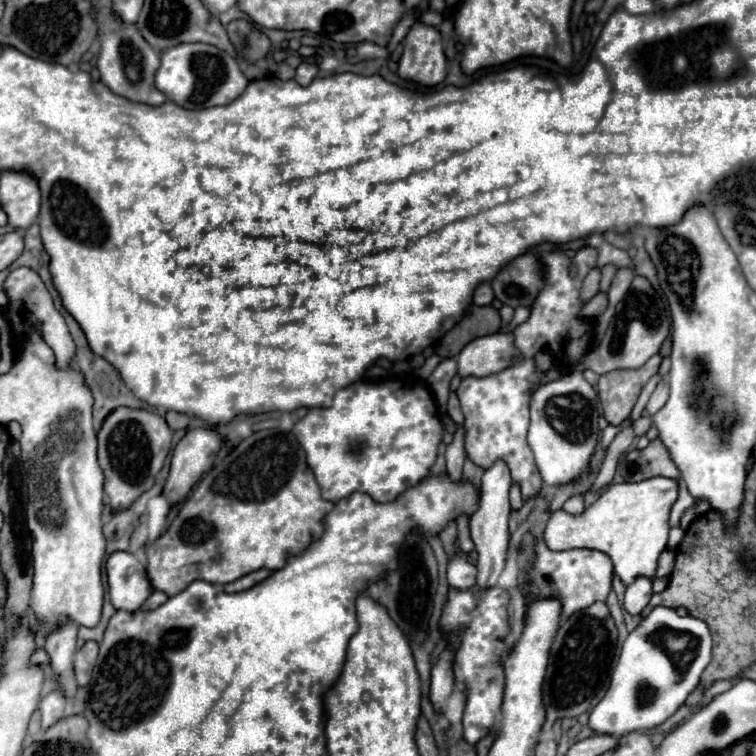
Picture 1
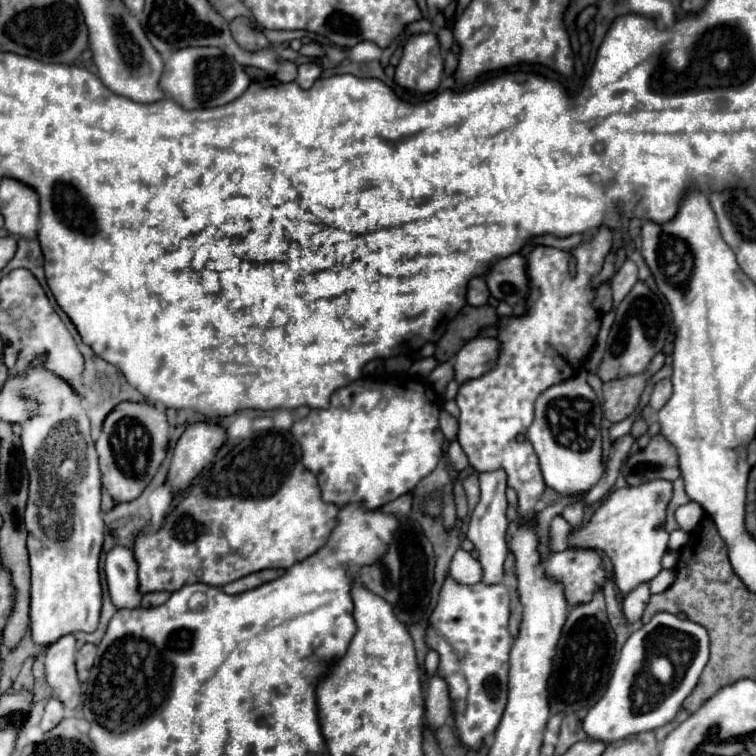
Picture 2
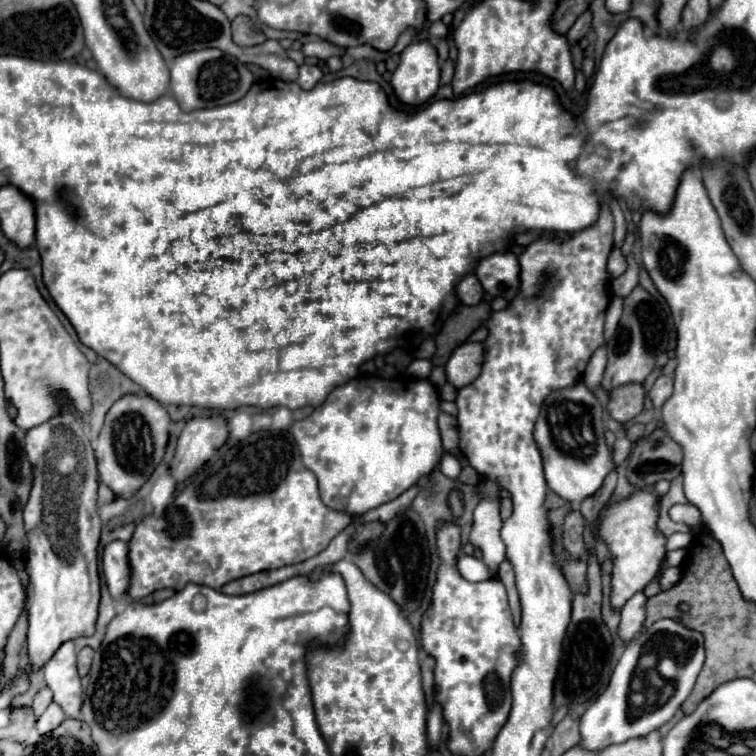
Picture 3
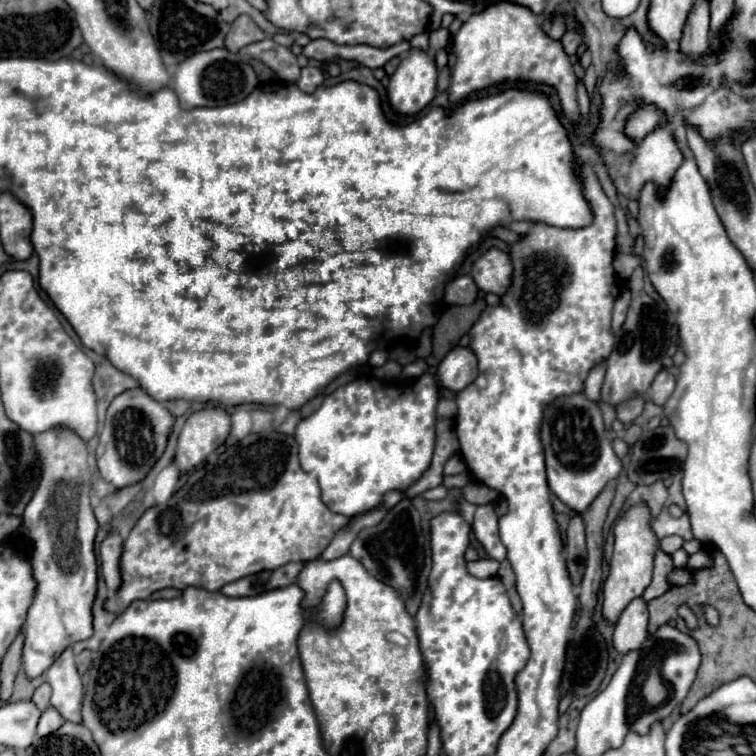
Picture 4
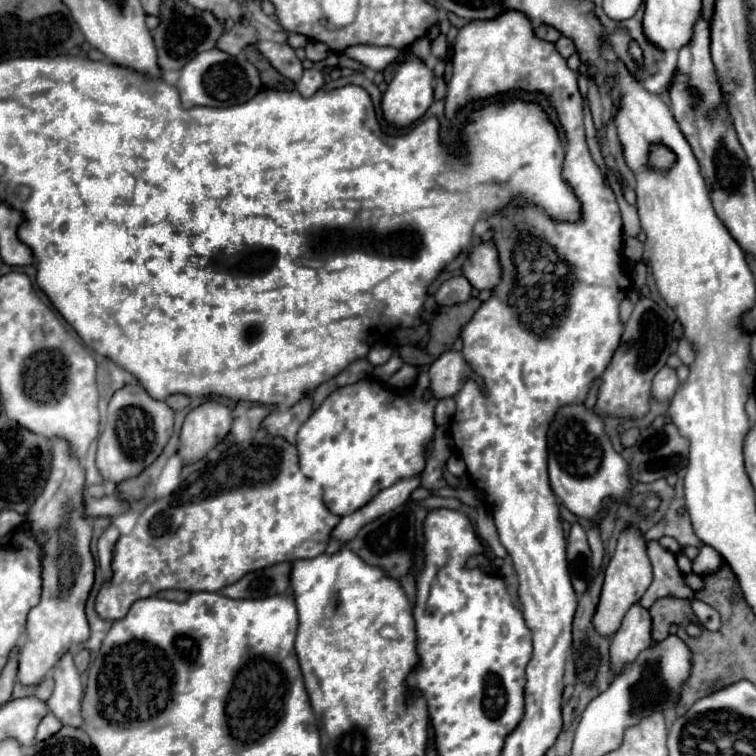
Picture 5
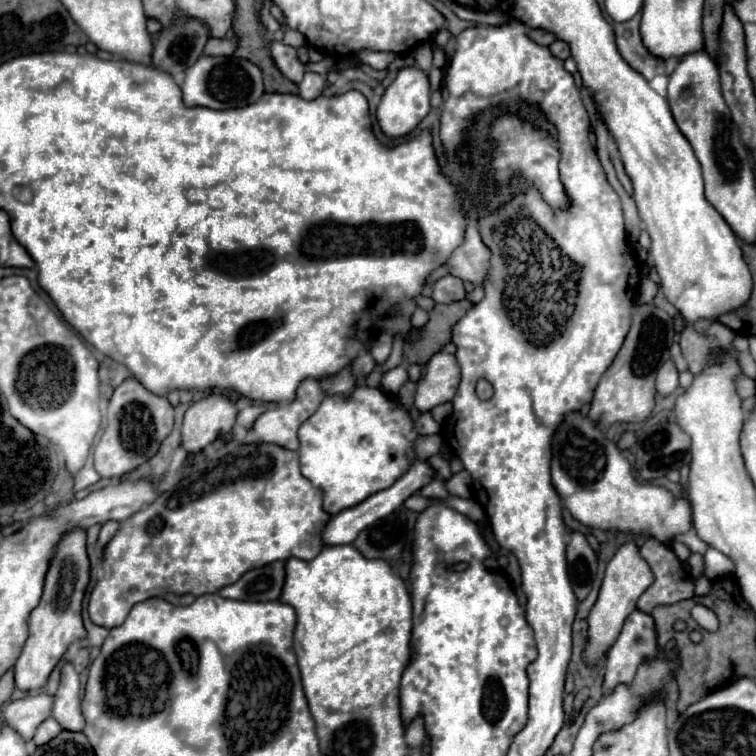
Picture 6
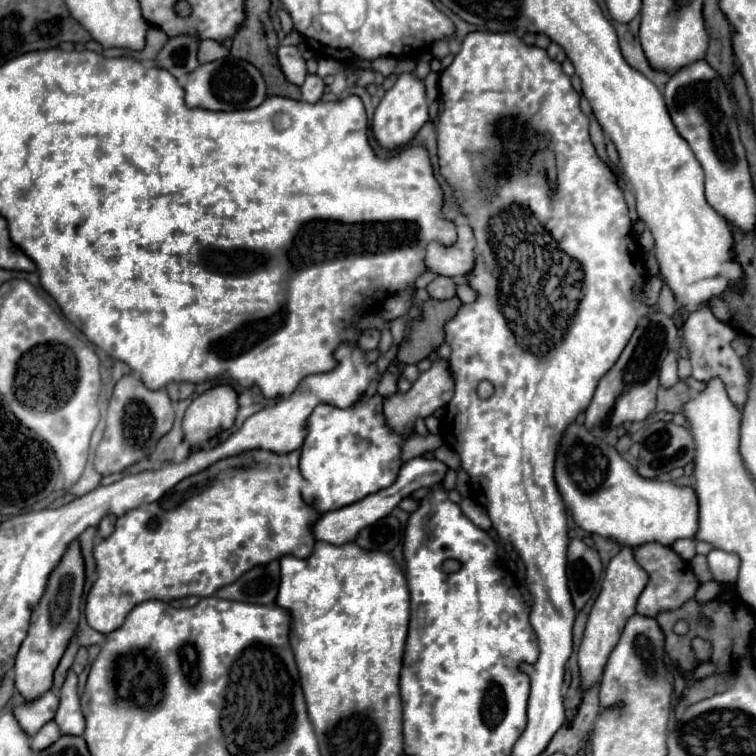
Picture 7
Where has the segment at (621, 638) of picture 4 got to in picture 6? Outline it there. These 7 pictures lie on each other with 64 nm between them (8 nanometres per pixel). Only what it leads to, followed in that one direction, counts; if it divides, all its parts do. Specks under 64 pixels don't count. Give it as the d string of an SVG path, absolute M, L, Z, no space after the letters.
M634 610L608 650L604 670L604 694L612 692L616 684L630 684L642 658L654 658L658 654L656 628L650 614Z

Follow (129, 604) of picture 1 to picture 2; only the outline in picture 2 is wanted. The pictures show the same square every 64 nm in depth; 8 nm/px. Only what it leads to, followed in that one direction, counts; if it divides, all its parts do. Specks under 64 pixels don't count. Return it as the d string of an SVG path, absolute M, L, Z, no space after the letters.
M116 546L106 554L104 562L108 592L116 608L138 608L142 592L138 584L138 564L130 548Z

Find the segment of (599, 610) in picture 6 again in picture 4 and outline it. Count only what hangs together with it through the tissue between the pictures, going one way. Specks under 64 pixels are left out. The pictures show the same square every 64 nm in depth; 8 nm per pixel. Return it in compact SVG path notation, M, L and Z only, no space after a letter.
M646 502L634 504L624 510L614 524L614 556L610 562L610 576L604 584L604 616L608 622L616 624L620 612L630 600L642 596L644 588L652 580L654 554L658 550L658 538L650 528L650 508Z

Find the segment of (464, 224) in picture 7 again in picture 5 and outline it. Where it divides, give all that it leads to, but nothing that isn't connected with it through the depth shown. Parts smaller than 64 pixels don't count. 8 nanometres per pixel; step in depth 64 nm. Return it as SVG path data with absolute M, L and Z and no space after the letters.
M478 244L464 262L464 276L476 290L494 290L502 278L502 268L494 244Z

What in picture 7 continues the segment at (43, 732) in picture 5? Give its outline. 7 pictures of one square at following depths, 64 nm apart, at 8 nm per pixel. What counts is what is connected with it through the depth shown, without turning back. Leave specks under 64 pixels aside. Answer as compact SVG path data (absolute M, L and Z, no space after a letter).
M54 720L46 722L36 736L32 736L32 750L34 752L40 752L40 748L48 748L48 744L52 744L52 740L56 740L56 736L62 736L60 734L60 728Z

